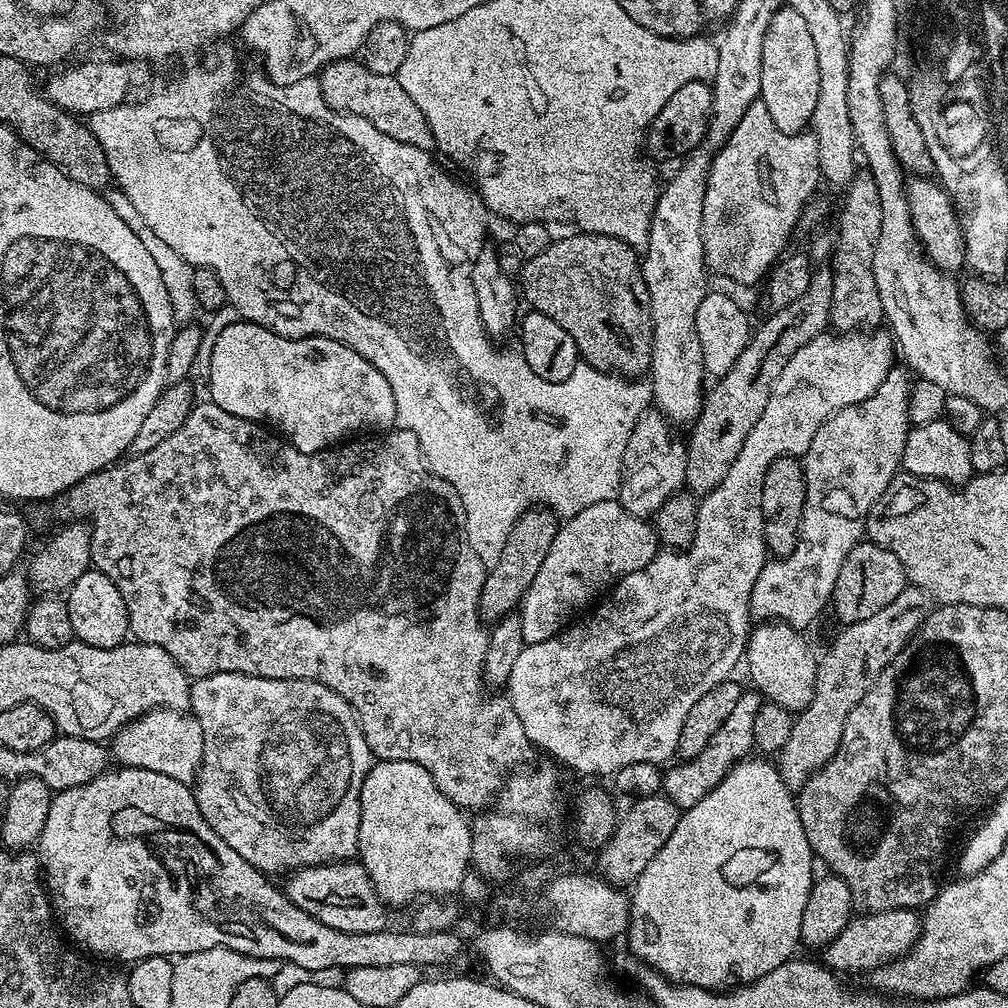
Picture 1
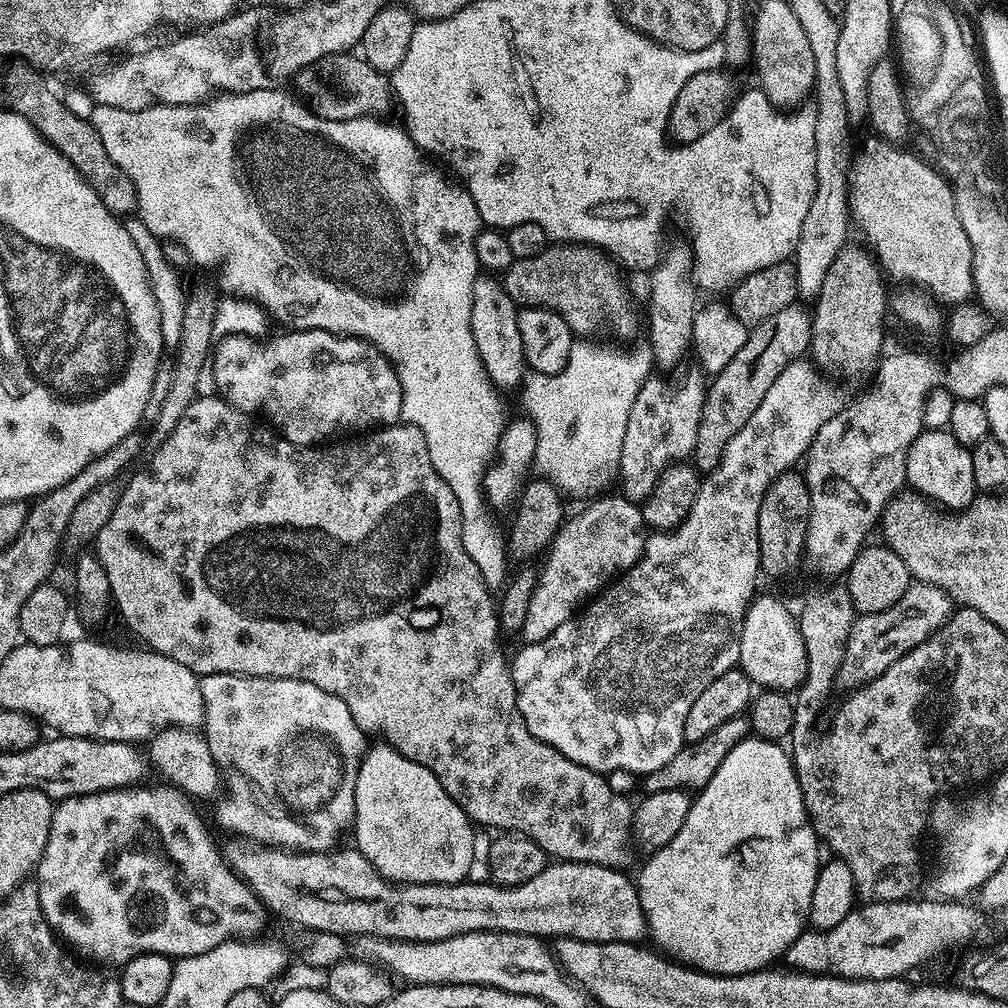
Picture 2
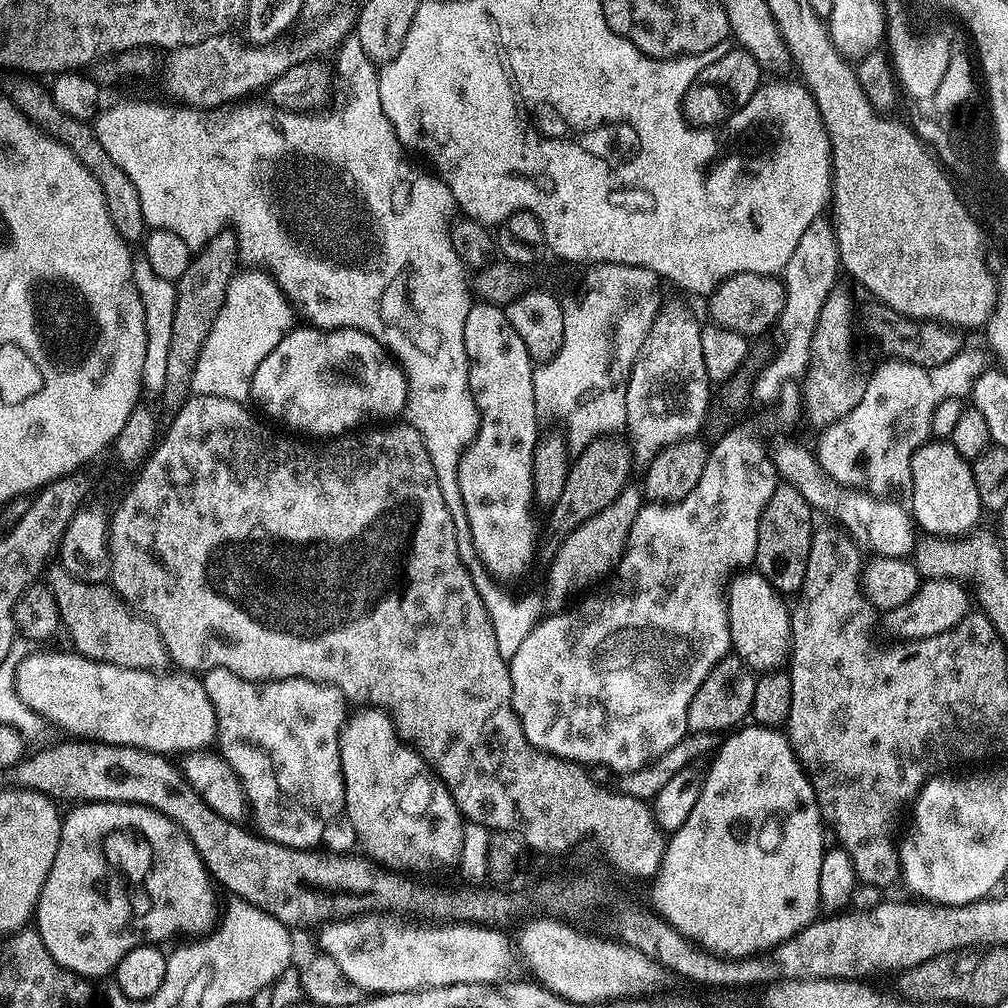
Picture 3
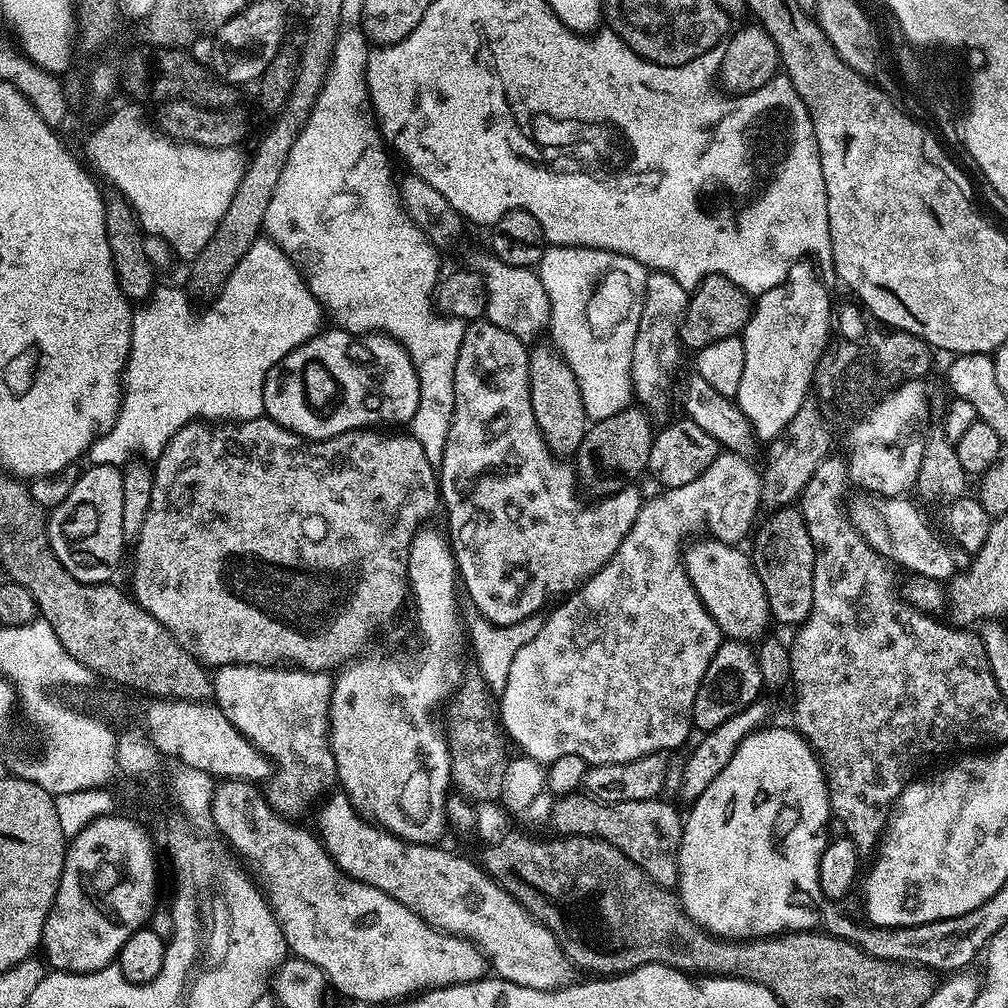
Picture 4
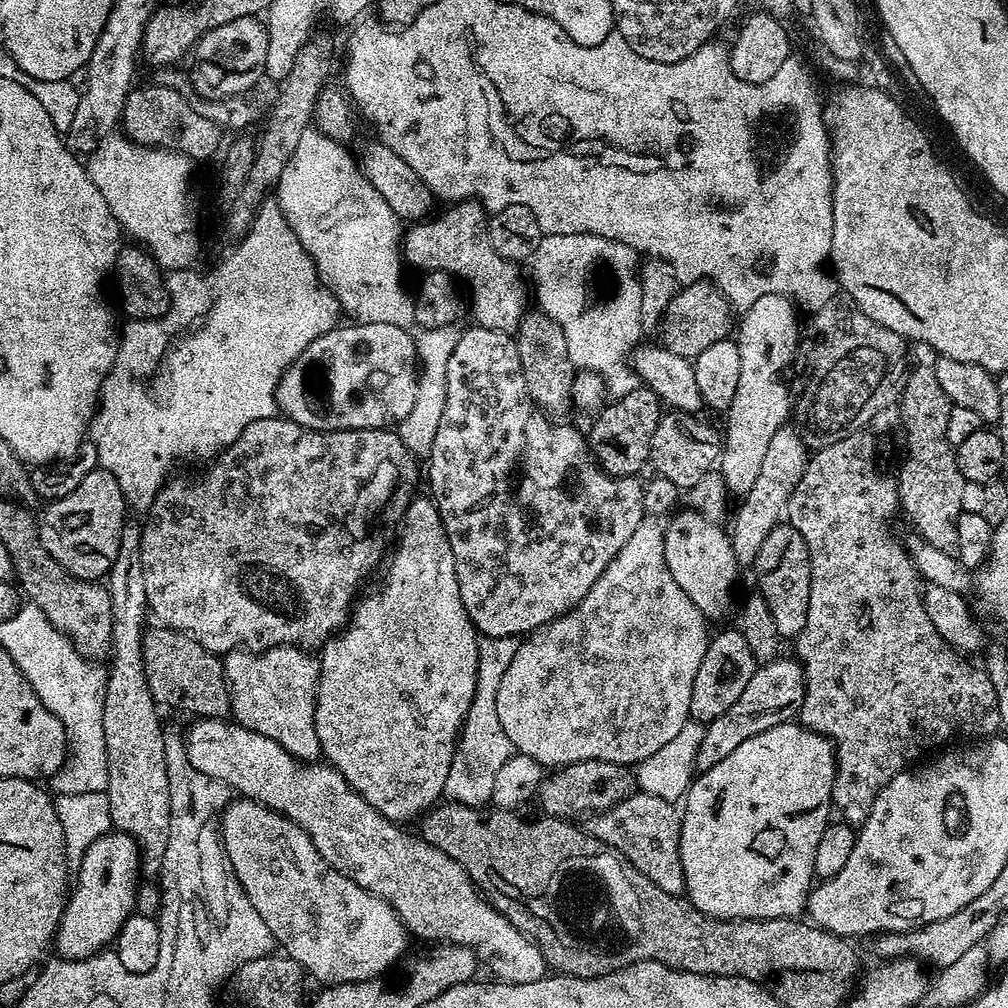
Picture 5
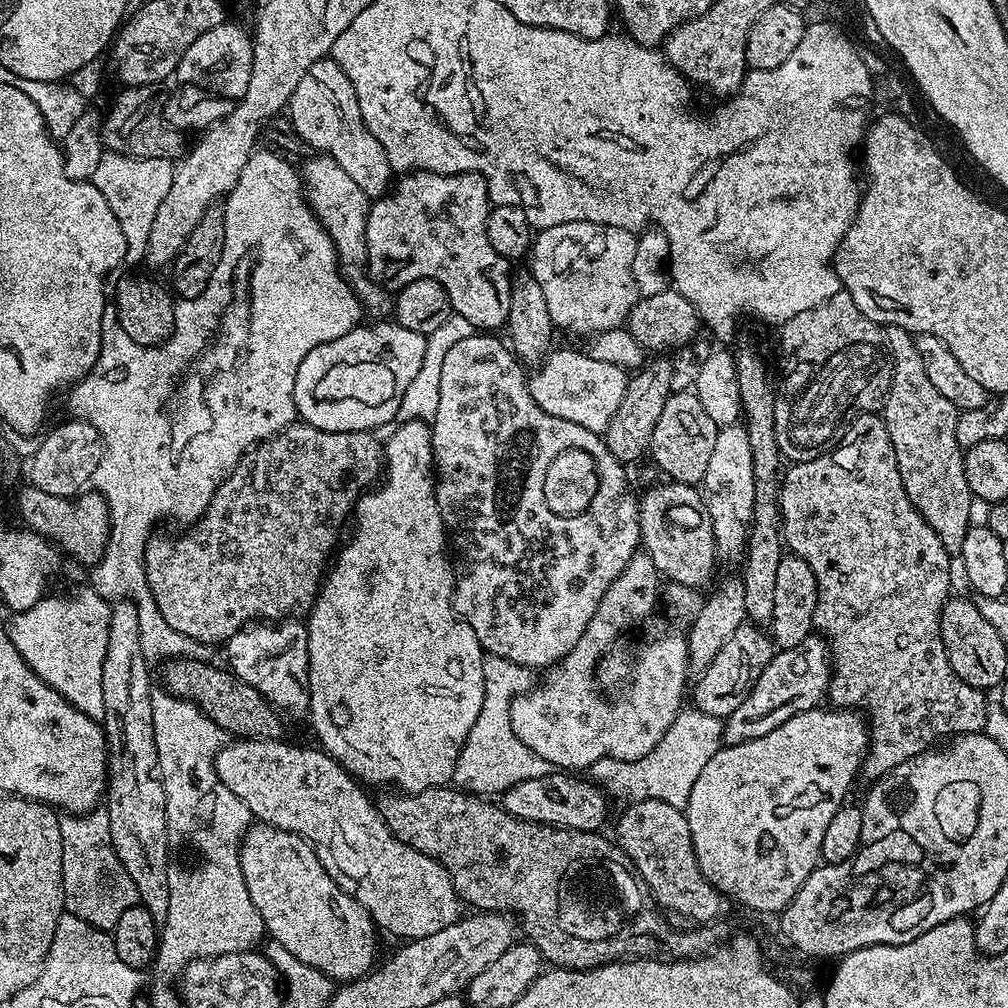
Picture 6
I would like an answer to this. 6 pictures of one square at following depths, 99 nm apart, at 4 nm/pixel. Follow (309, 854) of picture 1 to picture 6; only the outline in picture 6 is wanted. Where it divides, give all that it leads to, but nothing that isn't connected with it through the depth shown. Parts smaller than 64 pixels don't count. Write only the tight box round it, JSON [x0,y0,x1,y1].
[226,618,308,717]

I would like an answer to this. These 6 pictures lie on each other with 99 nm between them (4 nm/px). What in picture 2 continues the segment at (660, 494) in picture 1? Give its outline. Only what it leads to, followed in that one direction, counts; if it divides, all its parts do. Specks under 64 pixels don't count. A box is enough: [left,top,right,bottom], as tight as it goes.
[619,366,705,501]

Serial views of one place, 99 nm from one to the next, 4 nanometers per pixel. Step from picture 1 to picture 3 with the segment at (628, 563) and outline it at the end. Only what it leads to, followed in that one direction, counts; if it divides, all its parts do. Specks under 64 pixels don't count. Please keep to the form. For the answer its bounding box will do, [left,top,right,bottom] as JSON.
[548,482,644,600]

